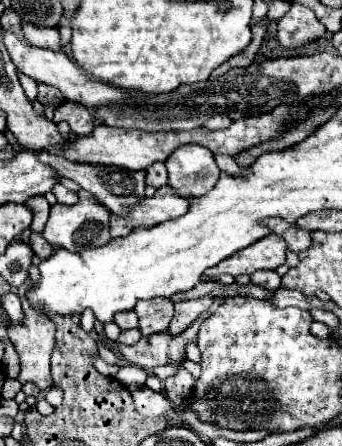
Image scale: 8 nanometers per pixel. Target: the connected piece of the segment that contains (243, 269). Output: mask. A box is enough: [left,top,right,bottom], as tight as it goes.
[206,235,286,277]

